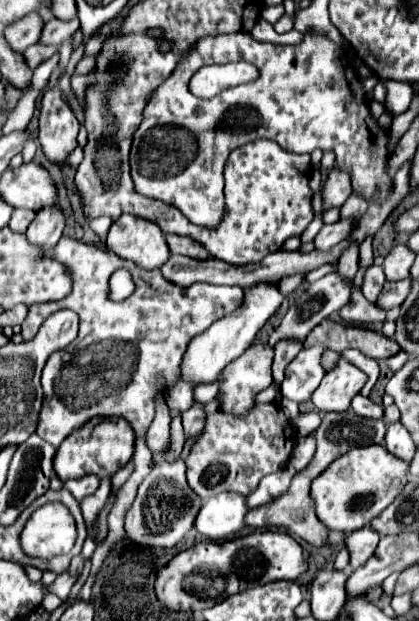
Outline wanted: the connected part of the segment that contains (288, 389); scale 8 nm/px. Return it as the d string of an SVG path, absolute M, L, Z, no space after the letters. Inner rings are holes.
M311 346L303 348L285 368L285 380L281 382L281 396L293 402L307 402L311 394L317 390L321 378L327 370L321 364L327 346Z

